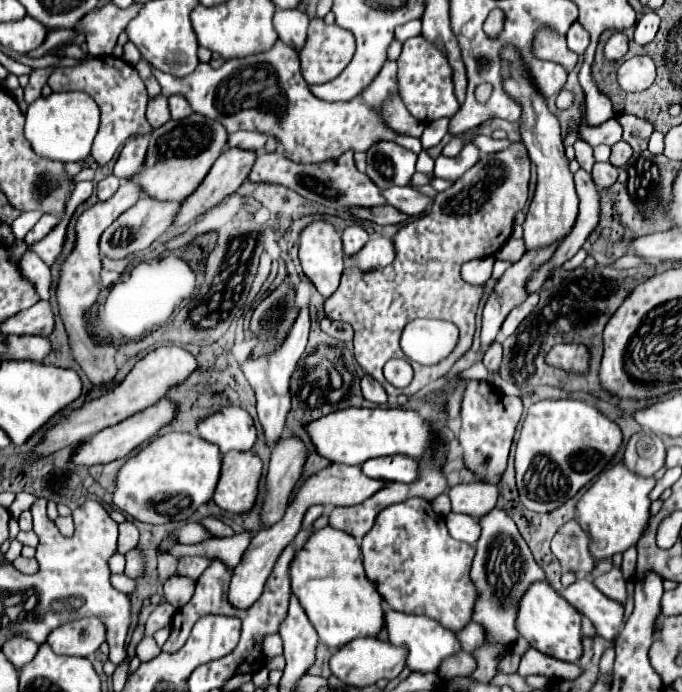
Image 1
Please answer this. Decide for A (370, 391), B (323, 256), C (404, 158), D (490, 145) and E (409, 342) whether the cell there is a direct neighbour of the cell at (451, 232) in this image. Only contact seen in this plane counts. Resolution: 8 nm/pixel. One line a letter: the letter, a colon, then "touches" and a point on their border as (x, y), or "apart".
A: touches (379, 384)
B: touches (339, 282)
C: apart
D: touches (497, 151)
E: touches (428, 318)

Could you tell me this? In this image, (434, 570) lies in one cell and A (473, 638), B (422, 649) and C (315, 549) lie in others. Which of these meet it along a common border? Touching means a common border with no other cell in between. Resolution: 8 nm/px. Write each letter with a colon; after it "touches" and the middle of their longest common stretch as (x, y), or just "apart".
A: touches (464, 626)
B: touches (424, 615)
C: touches (368, 578)

